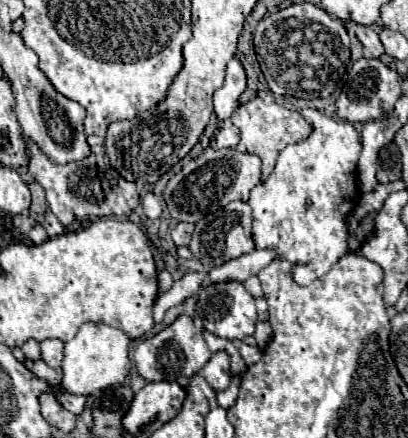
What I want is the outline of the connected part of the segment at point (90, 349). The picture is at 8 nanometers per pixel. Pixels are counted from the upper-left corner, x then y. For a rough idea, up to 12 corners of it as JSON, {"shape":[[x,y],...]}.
{"shape":[[87,322],[65,344],[61,386],[83,394],[123,384],[129,336]]}

